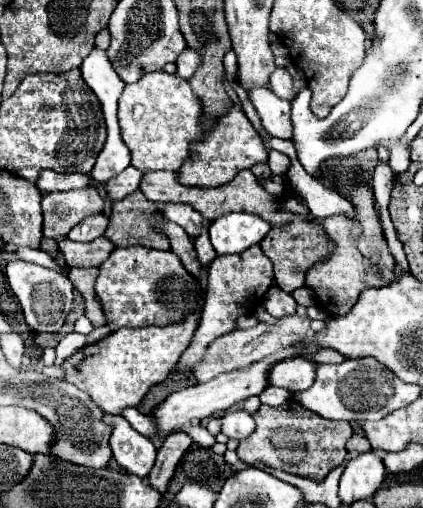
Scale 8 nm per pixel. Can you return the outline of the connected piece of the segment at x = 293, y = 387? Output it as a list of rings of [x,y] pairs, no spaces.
[[[298,356],[274,364],[268,378],[272,386],[280,386],[290,392],[300,392],[312,386],[314,376],[316,376],[316,364],[310,358]]]

